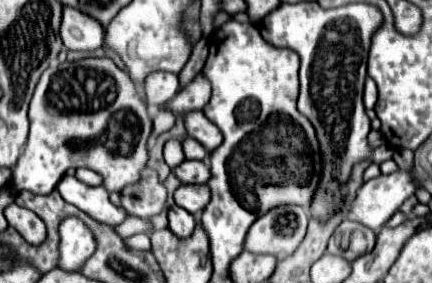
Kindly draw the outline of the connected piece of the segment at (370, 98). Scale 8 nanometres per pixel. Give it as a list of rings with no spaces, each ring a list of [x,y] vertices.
[[[367,78],[367,82],[364,85],[363,102],[365,108],[373,108],[375,102],[377,102],[377,86],[371,78]]]

